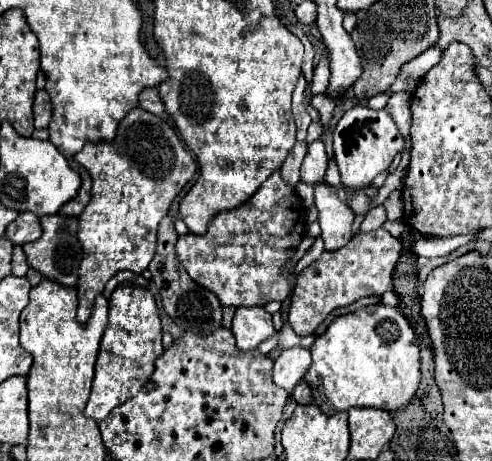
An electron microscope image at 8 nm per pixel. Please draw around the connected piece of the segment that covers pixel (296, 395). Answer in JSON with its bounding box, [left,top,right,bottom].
[289,381,311,403]

